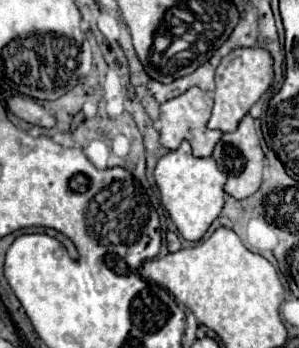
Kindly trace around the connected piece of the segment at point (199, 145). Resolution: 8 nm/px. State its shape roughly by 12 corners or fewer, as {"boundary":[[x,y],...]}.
{"boundary":[[199,87],[161,105],[161,145],[211,157],[213,97]]}

